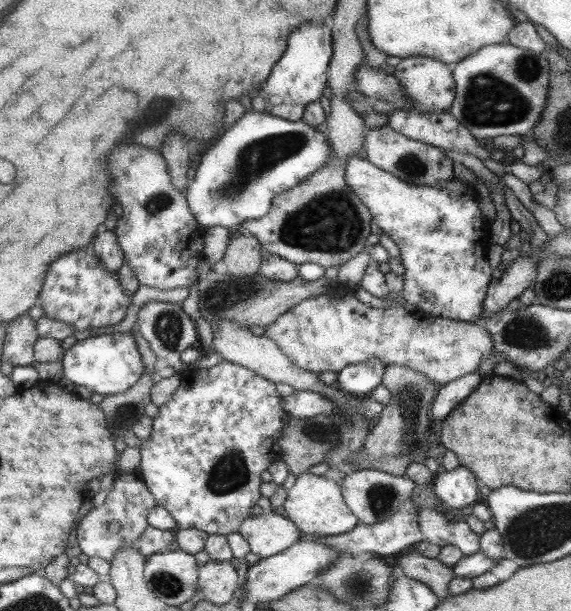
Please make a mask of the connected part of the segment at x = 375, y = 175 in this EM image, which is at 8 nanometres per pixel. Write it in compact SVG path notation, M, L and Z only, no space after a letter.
M350 155L344 161L346 186L366 205L374 223L394 241L399 249L400 263L404 268L403 285L398 293L399 302L413 310L420 310L432 318L442 317L467 323L480 323L482 301L486 287L494 272L486 260L486 248L490 243L489 225L480 214L478 195L471 184L461 184L454 178L440 180L432 186L412 185L378 169L361 155Z

